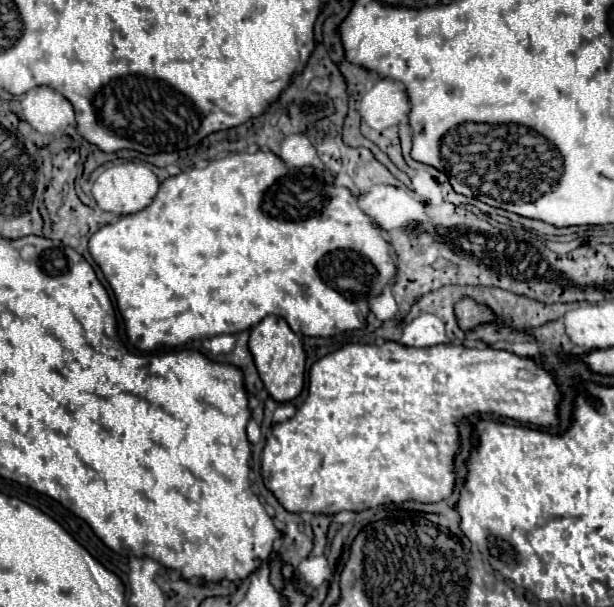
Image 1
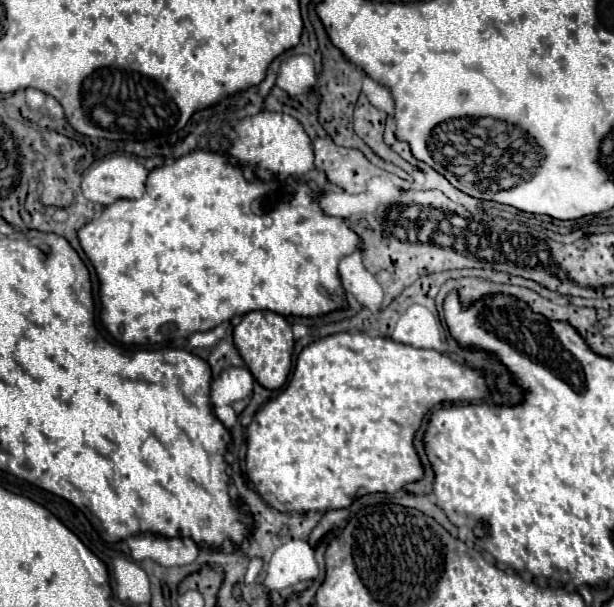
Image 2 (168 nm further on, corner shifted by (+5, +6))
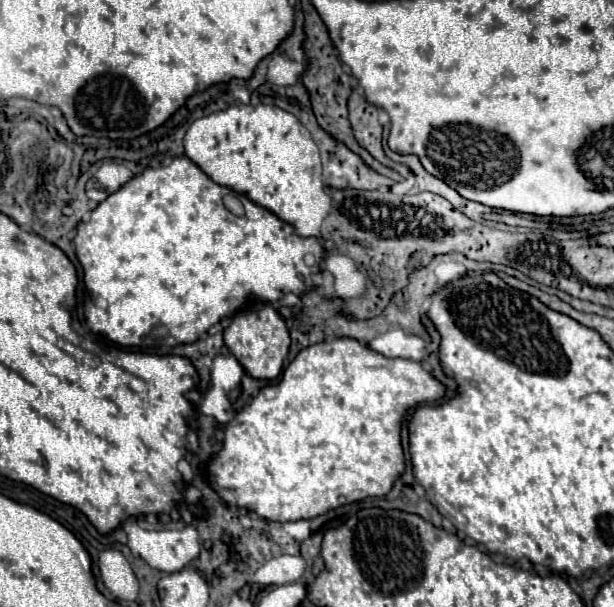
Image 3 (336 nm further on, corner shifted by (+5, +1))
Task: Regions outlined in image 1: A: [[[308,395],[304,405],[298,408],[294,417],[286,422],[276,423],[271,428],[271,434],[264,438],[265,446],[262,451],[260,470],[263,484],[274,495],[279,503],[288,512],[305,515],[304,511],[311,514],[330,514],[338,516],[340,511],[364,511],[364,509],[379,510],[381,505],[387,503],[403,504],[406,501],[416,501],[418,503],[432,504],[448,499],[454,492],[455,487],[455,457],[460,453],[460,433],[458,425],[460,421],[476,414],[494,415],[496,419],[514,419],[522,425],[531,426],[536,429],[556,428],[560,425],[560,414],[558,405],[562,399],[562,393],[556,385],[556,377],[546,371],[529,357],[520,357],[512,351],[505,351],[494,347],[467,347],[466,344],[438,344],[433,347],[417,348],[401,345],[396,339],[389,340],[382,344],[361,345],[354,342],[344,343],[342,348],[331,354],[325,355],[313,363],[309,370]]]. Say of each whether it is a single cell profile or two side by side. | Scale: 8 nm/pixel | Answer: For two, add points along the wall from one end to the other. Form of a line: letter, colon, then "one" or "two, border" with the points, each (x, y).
A: one

